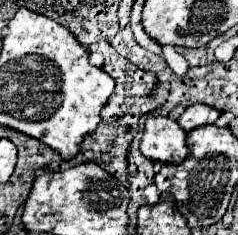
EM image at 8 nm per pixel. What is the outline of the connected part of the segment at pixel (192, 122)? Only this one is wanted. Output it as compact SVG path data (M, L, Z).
M192 105L192 107L186 107L186 111L180 115L178 123L182 129L192 131L196 127L214 123L218 119L218 115L220 113L216 113L216 109L208 109L208 105Z

